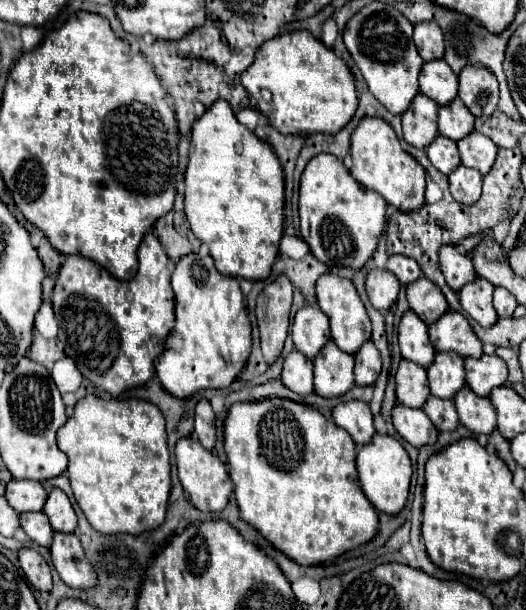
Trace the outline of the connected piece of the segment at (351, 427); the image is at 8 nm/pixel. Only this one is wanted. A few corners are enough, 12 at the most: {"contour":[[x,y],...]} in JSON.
{"contour":[[360,400],[332,410],[336,426],[352,436],[358,448],[376,432],[370,406]]}

